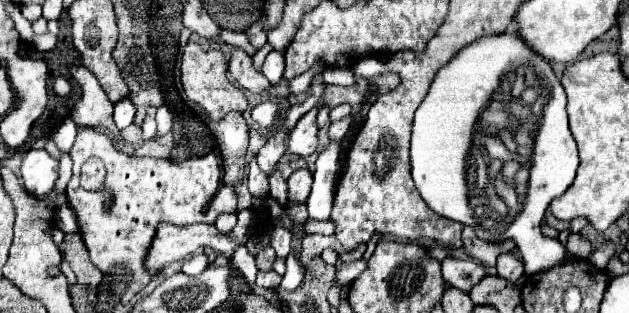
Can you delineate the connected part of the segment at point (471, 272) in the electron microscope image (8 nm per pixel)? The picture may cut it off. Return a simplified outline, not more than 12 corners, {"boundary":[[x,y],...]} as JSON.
{"boundary":[[448,257],[442,275],[448,285],[468,293],[488,275],[472,259]]}

